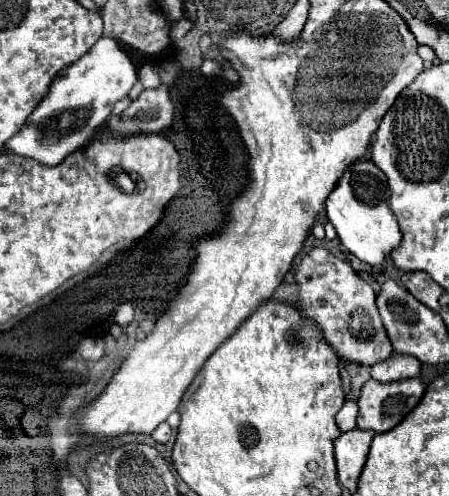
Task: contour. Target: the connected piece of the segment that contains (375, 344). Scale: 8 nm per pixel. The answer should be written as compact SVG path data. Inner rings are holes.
M313 249L309 255L305 255L295 277L301 291L299 311L303 319L311 319L323 329L327 341L341 359L361 365L375 365L393 353L376 306L375 292L367 281L363 281L351 269L351 265L347 265L347 261L333 257L325 249Z

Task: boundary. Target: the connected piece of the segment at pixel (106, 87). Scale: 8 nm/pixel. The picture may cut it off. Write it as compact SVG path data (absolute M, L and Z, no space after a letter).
M101 37L75 65L61 71L47 97L27 117L27 125L7 141L7 151L41 161L43 165L57 165L75 149L85 147L93 131L107 121L113 105L127 97L137 81L137 69L127 53L109 37Z

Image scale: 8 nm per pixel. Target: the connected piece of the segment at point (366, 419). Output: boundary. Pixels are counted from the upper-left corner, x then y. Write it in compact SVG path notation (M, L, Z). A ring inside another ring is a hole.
M369 379L363 389L361 389L361 397L359 397L359 417L357 417L357 427L359 429L371 429L375 433L385 433L389 429L393 429L395 425L399 425L405 415L409 411L413 411L417 407L417 403L421 401L425 393L425 385L421 379L401 379L401 381L393 381L393 383L379 383L375 379Z

